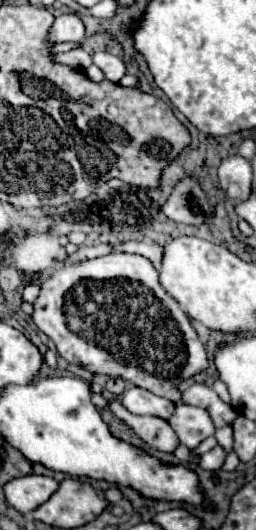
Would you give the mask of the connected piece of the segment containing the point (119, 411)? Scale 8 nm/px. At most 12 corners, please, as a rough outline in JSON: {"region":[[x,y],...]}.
{"region":[[115,397],[109,409],[155,449],[173,453],[177,433],[161,417],[133,417]]}

